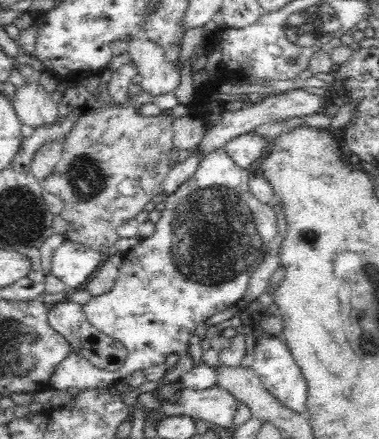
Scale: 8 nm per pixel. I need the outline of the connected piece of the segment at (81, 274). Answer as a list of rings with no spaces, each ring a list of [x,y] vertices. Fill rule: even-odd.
[[[70,240],[64,241],[54,252],[51,259],[51,273],[66,284],[67,288],[82,286],[105,256],[98,250],[80,245]]]

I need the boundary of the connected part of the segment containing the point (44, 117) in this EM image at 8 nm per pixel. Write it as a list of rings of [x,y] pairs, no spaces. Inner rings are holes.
[[[36,75],[26,81],[27,84],[18,87],[11,99],[18,118],[33,129],[54,124],[58,120],[58,109],[51,94],[37,83]]]

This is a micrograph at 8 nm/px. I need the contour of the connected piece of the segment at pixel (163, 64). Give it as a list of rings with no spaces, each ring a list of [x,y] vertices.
[[[148,38],[128,43],[127,54],[142,76],[140,87],[150,96],[174,93],[180,85],[181,71],[164,58],[165,47]]]

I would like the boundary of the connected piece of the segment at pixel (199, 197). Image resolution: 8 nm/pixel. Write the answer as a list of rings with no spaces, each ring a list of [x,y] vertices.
[[[197,146],[193,149],[200,155],[200,166],[194,176],[166,196],[164,209],[155,223],[153,234],[122,254],[118,276],[110,292],[94,296],[83,305],[85,317],[92,327],[124,343],[127,348],[124,364],[118,370],[102,370],[79,354],[70,352],[50,377],[49,387],[54,390],[78,388],[80,391],[106,388],[110,384],[123,381],[125,376],[135,370],[144,370],[149,366],[162,368],[169,354],[178,354],[180,359],[175,366],[167,369],[162,382],[179,384],[181,376],[196,366],[188,353],[188,340],[194,335],[196,326],[229,306],[236,306],[236,302],[248,290],[250,275],[270,252],[270,246],[279,232],[276,213],[272,207],[261,203],[250,192],[249,180],[252,174],[248,169],[234,164],[223,148],[224,146],[210,154],[201,154]]]

